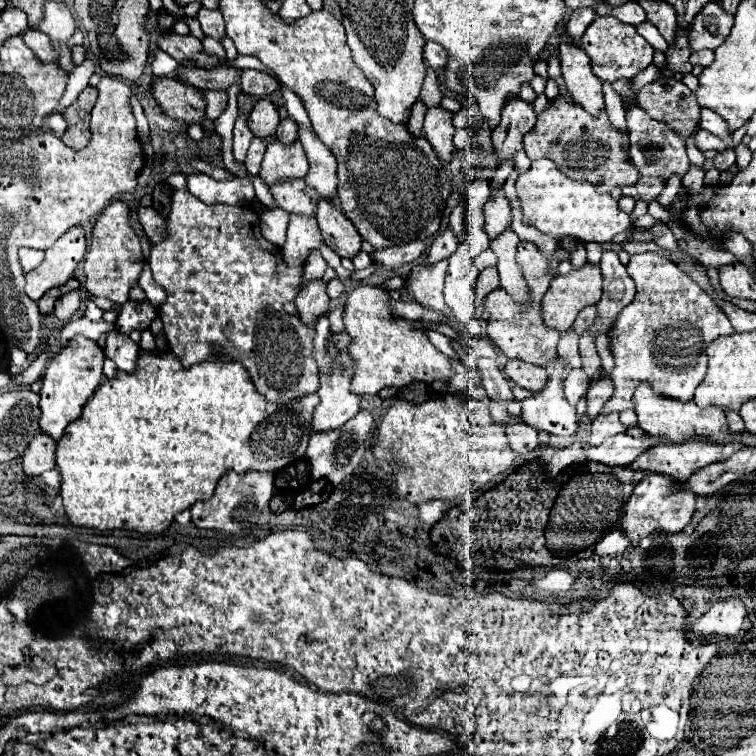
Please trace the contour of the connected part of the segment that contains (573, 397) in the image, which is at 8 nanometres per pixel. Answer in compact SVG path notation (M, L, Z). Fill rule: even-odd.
M572 368L564 380L564 396L572 406L586 394L588 388L588 376L584 374L582 368Z

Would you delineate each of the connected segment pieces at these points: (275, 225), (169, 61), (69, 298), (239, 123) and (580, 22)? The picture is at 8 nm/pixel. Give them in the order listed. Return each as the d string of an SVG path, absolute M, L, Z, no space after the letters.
M272 208L272 210L264 210L260 214L260 228L262 228L262 236L266 240L270 240L276 246L282 246L286 240L286 228L288 228L288 212L284 212L282 208Z
M160 49L156 51L152 61L152 72L154 72L156 76L168 76L168 74L172 74L176 68L178 68L178 62L176 62L172 56L168 56L166 52Z
M72 290L64 296L60 296L54 306L54 316L60 320L70 320L80 308L80 296L82 296L80 290Z
M242 112L236 120L236 126L234 126L234 158L238 162L244 162L246 158L246 150L250 146L250 140L252 140L252 132L246 124L246 118L248 118L248 112Z
M578 8L578 10L574 10L570 22L566 24L566 30L568 30L570 38L576 40L576 42L580 42L586 26L588 26L594 18L596 18L596 12L592 12L592 8Z

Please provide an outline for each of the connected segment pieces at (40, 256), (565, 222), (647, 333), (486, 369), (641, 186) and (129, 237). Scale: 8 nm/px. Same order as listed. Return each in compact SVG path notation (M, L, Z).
M20 248L20 264L22 264L24 272L30 272L30 270L36 268L42 260L44 260L44 252L42 252L42 250Z
M548 158L534 160L532 166L516 180L516 194L524 210L524 222L536 230L552 236L572 236L580 242L610 242L616 234L630 228L630 216L618 208L618 202L604 192L598 192L594 184L574 182L552 164Z
M658 252L634 254L626 266L636 282L634 300L620 312L616 326L608 332L610 352L616 368L610 374L614 394L604 412L622 412L632 408L632 394L638 382L648 380L656 392L682 402L694 398L696 386L706 376L706 348L720 334L732 334L734 328L716 302L674 262Z
M478 358L478 372L482 376L482 386L490 398L500 398L500 400L514 400L512 388L504 372L498 368L496 360L490 358Z
M642 178L638 180L634 186L626 186L622 190L622 196L632 196L636 200L644 200L644 202L650 202L650 200L656 200L660 196L660 192L664 190L664 180L654 180L654 178Z
M114 200L96 220L94 232L92 232L92 244L84 260L84 276L86 276L86 290L94 296L106 296L112 302L124 304L128 300L128 292L132 284L136 284L142 266L144 266L144 256L140 248L140 240L130 226L128 220L130 206L122 200Z

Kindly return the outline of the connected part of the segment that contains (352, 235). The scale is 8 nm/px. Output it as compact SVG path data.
M322 198L316 206L316 220L324 242L342 258L352 258L360 252L360 234L354 224L336 208L332 200Z

